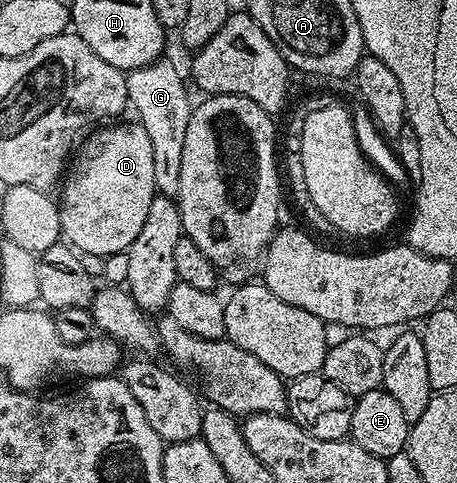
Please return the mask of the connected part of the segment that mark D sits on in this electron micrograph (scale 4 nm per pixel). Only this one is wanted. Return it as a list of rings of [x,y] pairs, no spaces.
[[[140,122],[121,123],[98,127],[85,137],[59,188],[61,235],[86,257],[104,258],[129,249],[147,222],[147,210],[157,192],[147,130]]]

